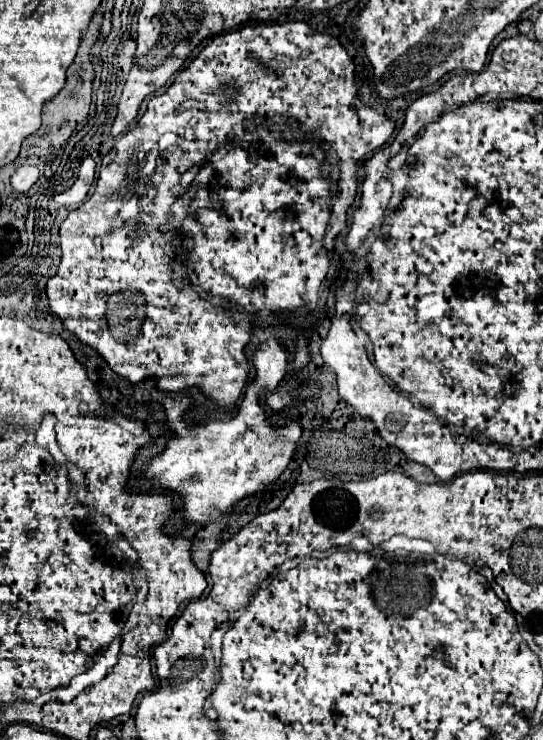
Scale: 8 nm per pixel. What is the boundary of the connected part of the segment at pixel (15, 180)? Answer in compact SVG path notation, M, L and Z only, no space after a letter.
M23 165L19 167L13 177L11 177L11 187L17 191L17 193L25 193L33 187L33 183L39 179L39 169L33 167L33 165Z

